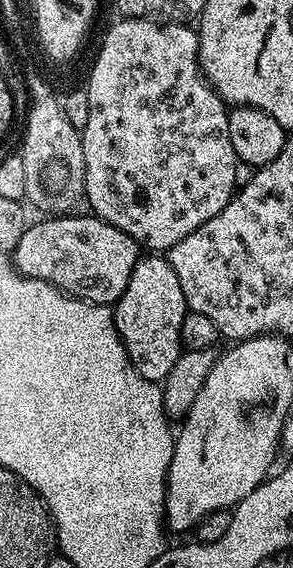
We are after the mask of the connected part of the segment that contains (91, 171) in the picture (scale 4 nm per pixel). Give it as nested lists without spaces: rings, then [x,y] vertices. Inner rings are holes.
[[[147,18],[119,19],[104,34],[100,42],[100,51],[92,62],[92,71],[88,74],[88,99],[90,100],[90,120],[86,120],[82,137],[85,150],[85,190],[83,197],[90,207],[91,213],[103,222],[114,224],[126,236],[140,243],[141,247],[152,252],[166,252],[178,240],[190,236],[196,228],[202,228],[206,220],[214,220],[222,208],[231,200],[238,187],[235,184],[235,166],[237,164],[234,144],[230,142],[230,128],[228,127],[229,107],[216,90],[216,87],[204,77],[204,71],[200,64],[200,35],[195,29],[192,30],[180,20],[153,20]]]

